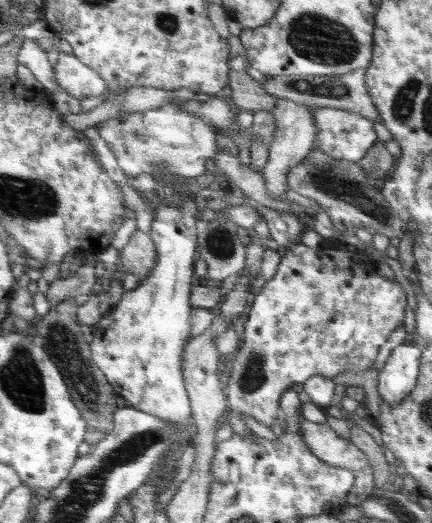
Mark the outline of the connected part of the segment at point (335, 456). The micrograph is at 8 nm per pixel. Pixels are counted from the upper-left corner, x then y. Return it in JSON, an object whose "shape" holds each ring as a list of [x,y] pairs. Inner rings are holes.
{"shape":[[[302,418],[300,430],[306,445],[322,461],[351,470],[356,475],[356,483],[348,495],[349,504],[356,505],[372,494],[373,466],[370,466],[369,457],[362,450],[340,438],[327,422],[310,424]]]}

